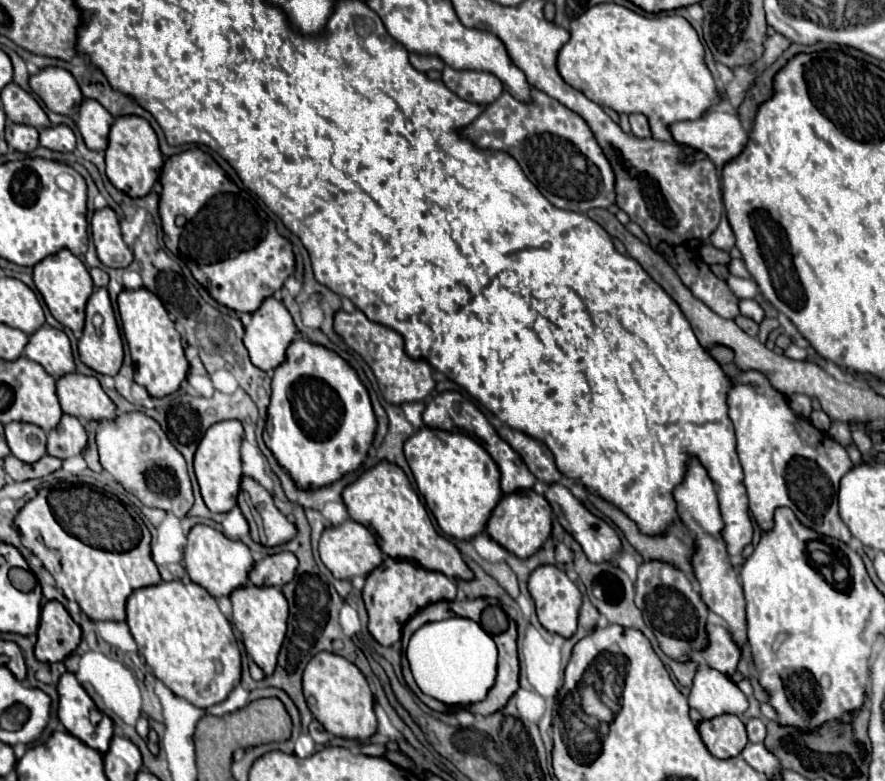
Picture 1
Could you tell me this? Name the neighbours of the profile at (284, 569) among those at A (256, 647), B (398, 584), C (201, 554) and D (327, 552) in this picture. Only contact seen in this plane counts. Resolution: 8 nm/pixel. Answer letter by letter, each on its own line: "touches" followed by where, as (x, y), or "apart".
A: touches (264, 585)
B: apart
C: touches (249, 571)
D: apart

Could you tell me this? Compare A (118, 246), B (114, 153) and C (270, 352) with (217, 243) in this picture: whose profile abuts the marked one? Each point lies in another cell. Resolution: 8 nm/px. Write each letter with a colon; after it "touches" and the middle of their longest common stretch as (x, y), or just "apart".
A: apart
B: touches (161, 169)
C: touches (261, 304)

